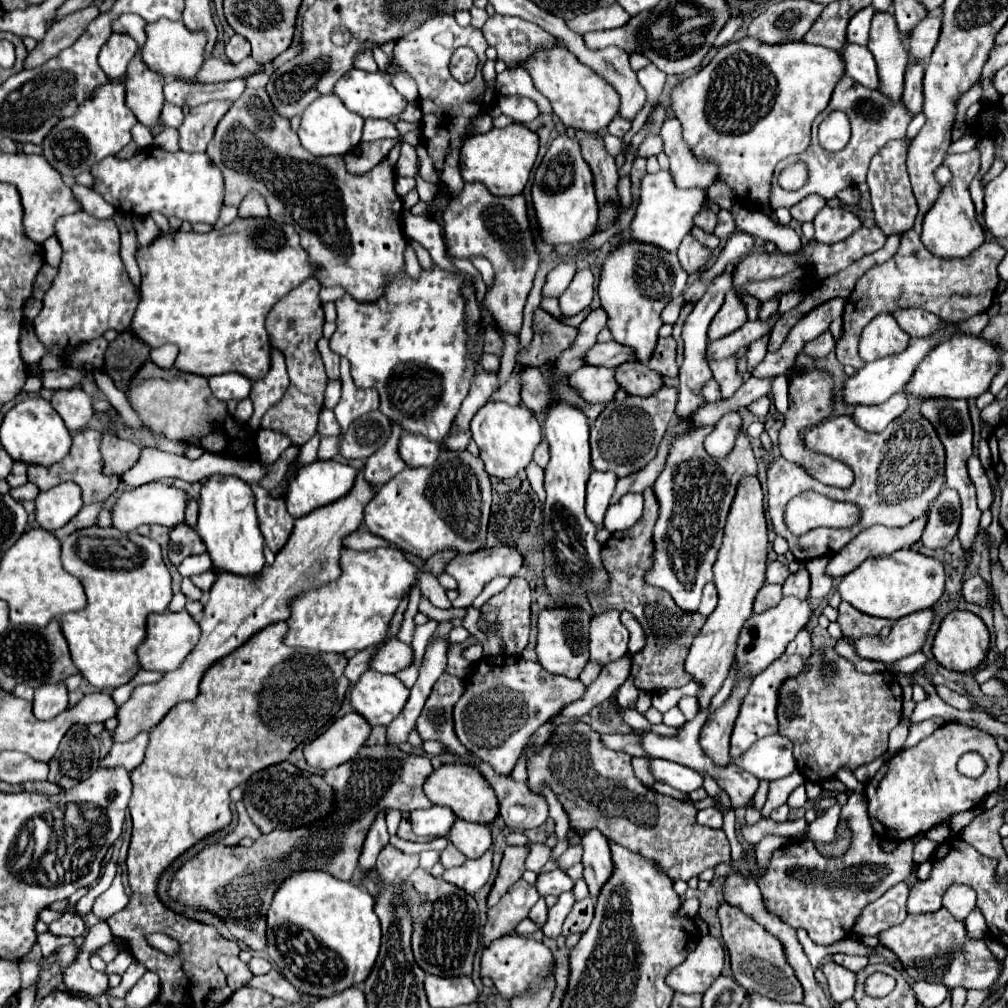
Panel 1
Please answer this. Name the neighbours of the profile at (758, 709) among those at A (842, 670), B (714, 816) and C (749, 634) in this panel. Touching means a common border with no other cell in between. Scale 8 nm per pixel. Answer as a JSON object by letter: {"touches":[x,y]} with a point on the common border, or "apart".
{"A":{"touches":[785,682]},"B":"apart","C":{"touches":[779,655]}}

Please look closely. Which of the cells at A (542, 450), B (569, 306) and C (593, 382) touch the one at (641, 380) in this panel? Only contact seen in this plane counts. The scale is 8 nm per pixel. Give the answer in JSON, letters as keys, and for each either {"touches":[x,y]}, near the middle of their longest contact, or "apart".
{"A":"apart","B":"apart","C":{"touches":[616,379]}}

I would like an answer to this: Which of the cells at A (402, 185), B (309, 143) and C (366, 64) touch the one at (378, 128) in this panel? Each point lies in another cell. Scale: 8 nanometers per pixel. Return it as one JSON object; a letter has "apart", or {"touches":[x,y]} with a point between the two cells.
{"A":"apart","B":{"touches":[362,129]},"C":"apart"}

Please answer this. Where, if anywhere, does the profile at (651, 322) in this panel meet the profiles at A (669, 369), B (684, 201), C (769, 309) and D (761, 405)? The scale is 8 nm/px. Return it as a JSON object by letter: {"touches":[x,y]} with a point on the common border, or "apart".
{"A":{"touches":[653,351]},"B":{"touches":[650,243]},"C":"apart","D":"apart"}

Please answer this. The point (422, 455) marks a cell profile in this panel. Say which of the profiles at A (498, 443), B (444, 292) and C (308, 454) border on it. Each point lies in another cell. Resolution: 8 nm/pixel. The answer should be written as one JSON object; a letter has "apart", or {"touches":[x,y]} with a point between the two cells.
{"A":"apart","B":{"touches":[422,435]},"C":"apart"}

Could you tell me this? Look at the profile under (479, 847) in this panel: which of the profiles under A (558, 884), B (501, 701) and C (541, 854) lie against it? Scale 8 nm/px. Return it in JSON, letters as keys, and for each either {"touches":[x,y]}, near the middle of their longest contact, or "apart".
{"A":"apart","B":"apart","C":"apart"}

